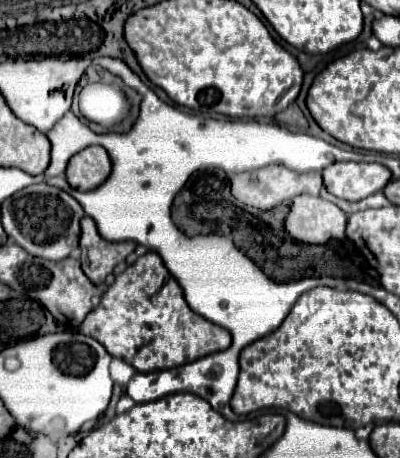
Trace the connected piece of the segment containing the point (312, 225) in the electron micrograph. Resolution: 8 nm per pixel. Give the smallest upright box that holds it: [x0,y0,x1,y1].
[285,196,347,244]

